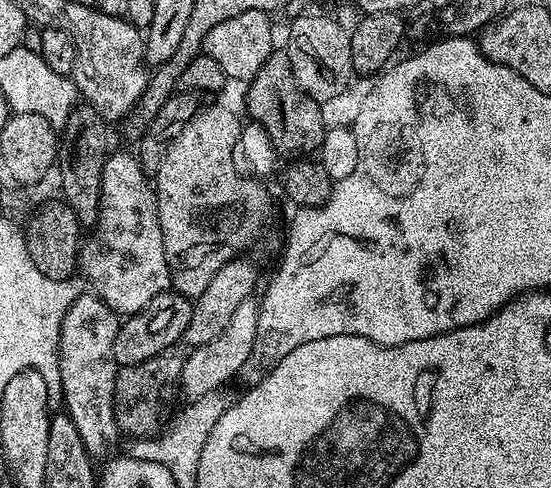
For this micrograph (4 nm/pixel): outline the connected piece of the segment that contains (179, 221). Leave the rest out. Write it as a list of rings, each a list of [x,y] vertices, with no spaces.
[[[224,105],[201,108],[179,126],[180,134],[173,139],[172,146],[163,150],[161,165],[154,174],[158,227],[162,229],[162,247],[172,276],[171,288],[189,299],[197,298],[206,289],[216,269],[232,258],[239,258],[245,252],[243,249],[255,243],[272,209],[272,197],[265,182],[241,173],[234,163],[234,147],[241,128],[242,121],[236,118],[234,110]]]

